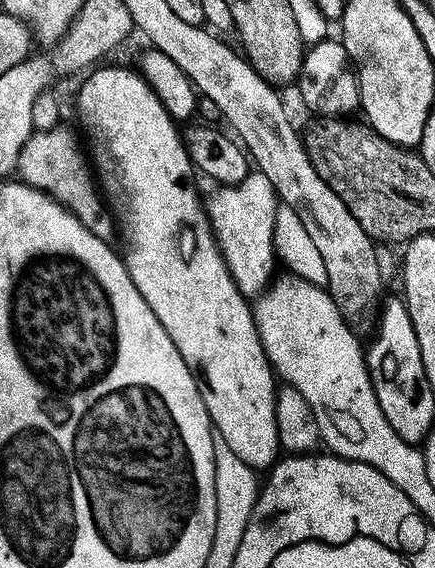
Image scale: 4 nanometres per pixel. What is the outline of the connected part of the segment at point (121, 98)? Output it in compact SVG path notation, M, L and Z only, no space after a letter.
M107 65L92 69L79 90L79 122L91 141L89 154L106 205L109 210L111 205L119 221L119 230L127 241L127 270L137 292L141 292L145 304L153 308L153 316L157 316L165 332L169 332L177 352L181 352L185 364L197 376L214 433L222 436L225 444L229 444L245 464L254 466L256 471L266 471L275 465L281 454L275 415L277 375L263 351L252 303L237 288L219 251L219 243L215 241L204 203L201 198L199 202L198 192L191 187L191 158L176 123L142 74L123 66Z

